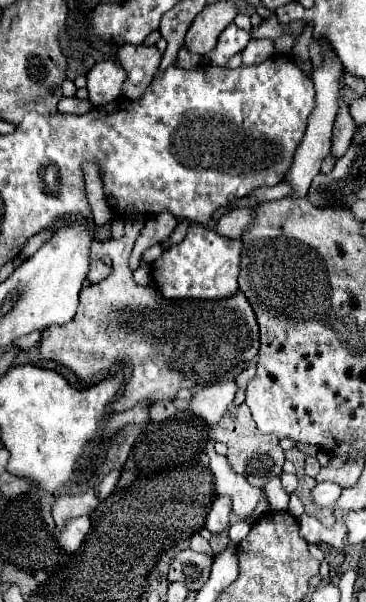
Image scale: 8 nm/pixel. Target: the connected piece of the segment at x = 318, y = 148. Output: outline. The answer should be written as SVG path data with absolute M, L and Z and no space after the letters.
M320 39L320 45L322 45L326 57L324 57L324 65L312 71L312 81L314 81L314 89L316 89L316 107L314 107L314 111L312 111L312 115L308 119L308 131L306 131L306 135L304 135L296 155L294 155L292 169L290 169L288 177L286 177L294 185L292 195L296 195L296 197L304 197L308 193L308 187L310 187L312 179L320 173L320 163L330 153L332 125L334 125L334 119L336 119L336 113L338 113L338 89L340 89L338 81L340 81L344 69L338 63L338 59L336 59L334 51L330 49L330 45L326 41L322 41L322 39Z

